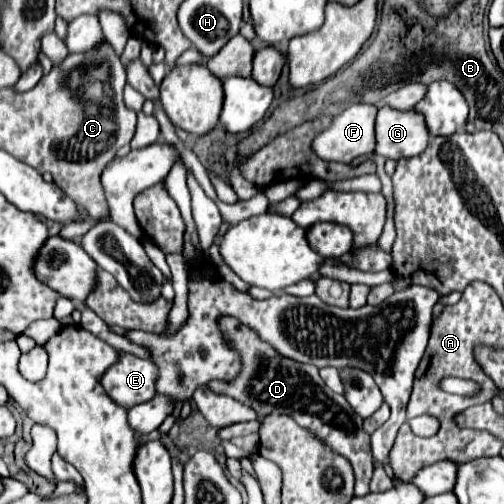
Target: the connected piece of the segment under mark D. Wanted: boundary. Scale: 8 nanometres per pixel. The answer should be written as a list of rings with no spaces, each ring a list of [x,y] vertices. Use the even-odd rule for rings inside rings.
[[[220,318],[218,324],[222,326],[224,338],[234,342],[234,346],[240,350],[242,372],[234,382],[230,384],[210,382],[210,388],[218,394],[226,394],[246,406],[252,406],[260,416],[270,412],[290,414],[300,426],[314,430],[314,434],[318,434],[318,438],[322,438],[326,444],[330,444],[332,450],[336,450],[338,454],[350,460],[356,474],[356,496],[366,494],[374,470],[370,434],[364,432],[362,428],[364,420],[358,414],[354,414],[354,410],[350,410],[346,398],[342,394],[332,392],[322,382],[316,366],[298,364],[298,362],[290,362],[290,358],[282,358],[278,352],[272,350],[270,344],[258,340],[258,336],[250,328],[238,324],[238,320]]]

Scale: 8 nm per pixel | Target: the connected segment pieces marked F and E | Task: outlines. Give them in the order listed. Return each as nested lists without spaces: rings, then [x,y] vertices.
[[[354,104],[346,108],[340,116],[334,116],[330,126],[322,130],[312,142],[312,150],[320,160],[326,162],[342,162],[350,164],[354,158],[368,154],[374,150],[374,118],[376,118],[376,106],[372,104]]]
[[[122,354],[122,362],[112,366],[102,378],[106,394],[122,408],[130,410],[136,404],[148,402],[156,394],[158,368],[150,360],[136,358],[132,354]]]

